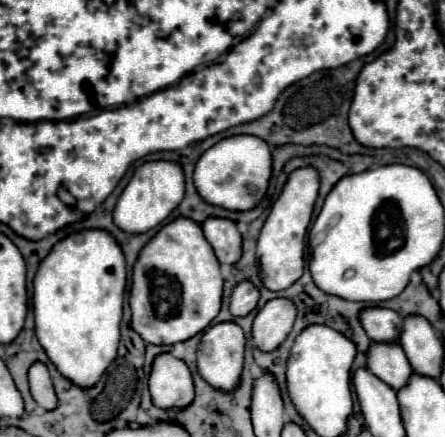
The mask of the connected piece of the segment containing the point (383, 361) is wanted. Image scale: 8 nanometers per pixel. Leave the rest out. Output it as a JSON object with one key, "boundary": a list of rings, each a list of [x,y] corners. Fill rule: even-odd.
{"boundary":[[[375,343],[375,349],[371,349],[371,357],[367,357],[367,369],[395,391],[403,389],[413,375],[413,369],[401,345]]]}

